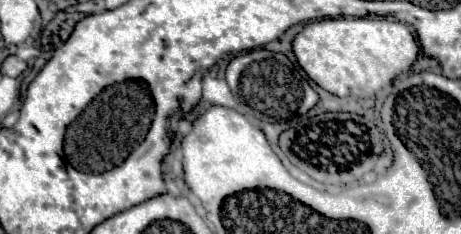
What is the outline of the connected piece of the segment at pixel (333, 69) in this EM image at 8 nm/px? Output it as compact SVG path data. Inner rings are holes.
M388 17L324 18L306 24L292 40L292 50L304 72L336 96L370 98L386 88L398 74L410 70L418 44L408 26ZM374 22L374 24L368 24Z

